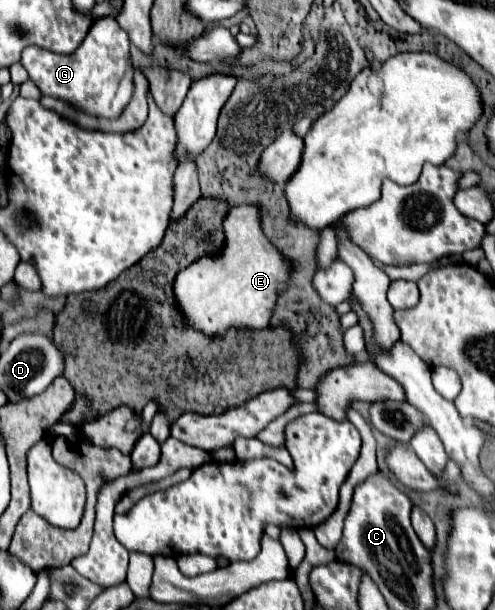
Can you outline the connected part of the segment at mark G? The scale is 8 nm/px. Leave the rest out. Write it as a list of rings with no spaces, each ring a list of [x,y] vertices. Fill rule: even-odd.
[[[112,16],[96,20],[96,26],[90,28],[84,42],[72,54],[56,54],[46,52],[44,48],[28,46],[24,48],[20,62],[44,96],[50,94],[62,98],[76,108],[100,118],[120,116],[132,98],[134,68],[130,62],[130,42],[126,32]]]

